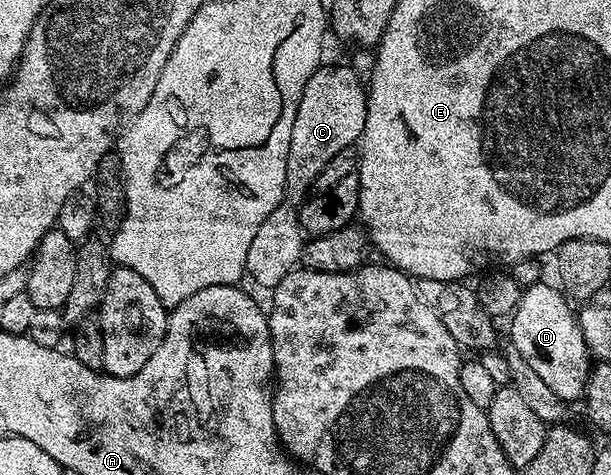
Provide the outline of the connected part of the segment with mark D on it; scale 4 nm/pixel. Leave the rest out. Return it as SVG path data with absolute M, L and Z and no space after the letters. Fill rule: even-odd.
M540 282L521 293L518 308L510 316L510 342L518 348L518 352L522 352L522 360L526 360L526 364L542 376L543 382L558 392L565 402L572 404L575 398L576 401L583 399L588 383L590 355L573 303L555 285L552 286Z

